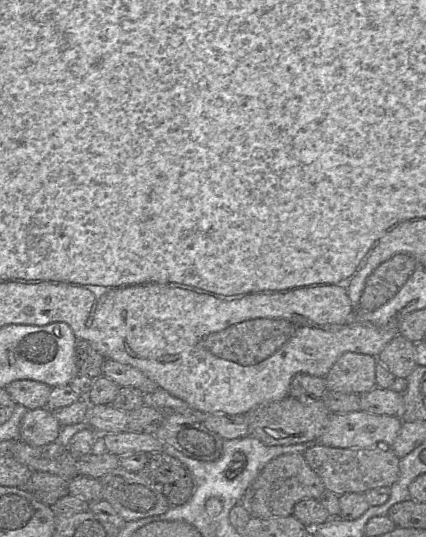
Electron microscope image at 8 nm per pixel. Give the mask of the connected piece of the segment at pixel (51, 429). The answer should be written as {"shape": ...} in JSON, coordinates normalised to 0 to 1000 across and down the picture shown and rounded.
{"shape":[[[108,758],[63,764],[49,784],[45,818],[77,832],[96,832],[127,823],[143,795]]]}

